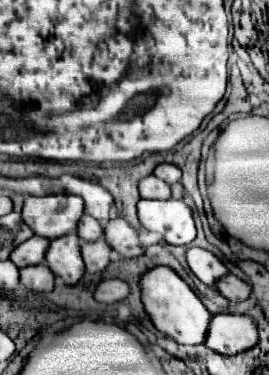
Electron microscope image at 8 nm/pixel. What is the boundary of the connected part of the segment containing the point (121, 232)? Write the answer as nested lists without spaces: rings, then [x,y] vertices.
[[[122,217],[110,219],[110,223],[106,223],[104,239],[110,243],[110,247],[114,251],[118,251],[124,257],[140,257],[140,255],[144,255],[138,233]]]

